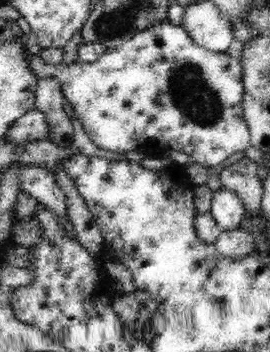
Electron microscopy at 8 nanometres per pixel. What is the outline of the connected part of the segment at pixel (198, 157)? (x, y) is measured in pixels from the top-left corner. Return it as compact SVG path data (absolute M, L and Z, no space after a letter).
M168 20L163 23L157 23L150 26L147 30L142 30L134 34L127 42L123 42L115 48L107 49L99 60L89 63L88 61L74 61L73 63L49 64L41 58L40 49L33 48L30 51L31 68L36 73L37 78L45 78L45 76L54 76L61 85L62 92L65 94L67 106L74 111L74 116L81 121L83 128L87 131L89 138L99 147L106 151L124 153L135 148L143 146L143 138L153 138L157 140L161 136L163 146L185 152L190 156L192 163L201 164L204 167L217 166L224 160L227 160L231 154L235 152L243 152L251 146L249 127L247 121L243 117L243 71L241 71L241 63L236 58L231 58L227 53L210 52L206 48L195 44L195 41L189 36L187 29L182 25L175 25Z

